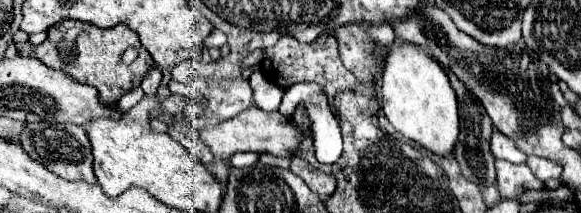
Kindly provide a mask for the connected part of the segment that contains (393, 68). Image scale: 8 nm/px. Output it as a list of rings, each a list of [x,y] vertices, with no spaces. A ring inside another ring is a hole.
[[[408,42],[388,46],[388,58],[382,72],[382,110],[396,132],[438,154],[452,156],[460,134],[458,102],[440,64],[422,48]]]

